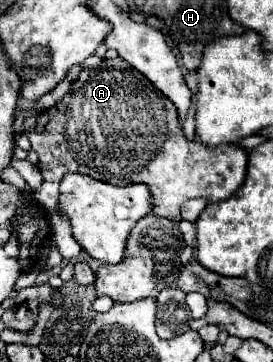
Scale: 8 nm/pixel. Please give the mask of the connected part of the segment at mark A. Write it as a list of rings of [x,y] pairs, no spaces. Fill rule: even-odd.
[[[120,57],[104,59],[98,67],[84,69],[78,81],[72,85],[70,93],[66,93],[56,107],[38,115],[38,129],[30,131],[28,139],[40,157],[44,179],[42,187],[34,191],[34,199],[38,199],[38,203],[48,211],[56,209],[60,179],[66,173],[84,173],[110,185],[148,185],[152,193],[152,213],[178,223],[180,205],[186,199],[202,197],[216,203],[232,197],[244,183],[248,163],[246,151],[238,145],[220,145],[210,149],[198,141],[188,143],[178,125],[172,101],[168,101],[144,75],[140,75]]]

